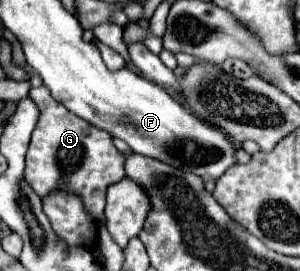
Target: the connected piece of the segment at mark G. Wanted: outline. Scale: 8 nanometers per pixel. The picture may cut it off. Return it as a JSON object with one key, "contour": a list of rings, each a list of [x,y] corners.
{"contour":[[[47,87],[31,89],[29,97],[39,107],[39,121],[27,151],[25,179],[41,197],[45,197],[53,189],[67,189],[77,193],[89,213],[99,219],[105,207],[107,187],[125,177],[123,159],[117,147],[113,145],[111,135],[73,115],[63,103],[57,103],[49,95]]]}

